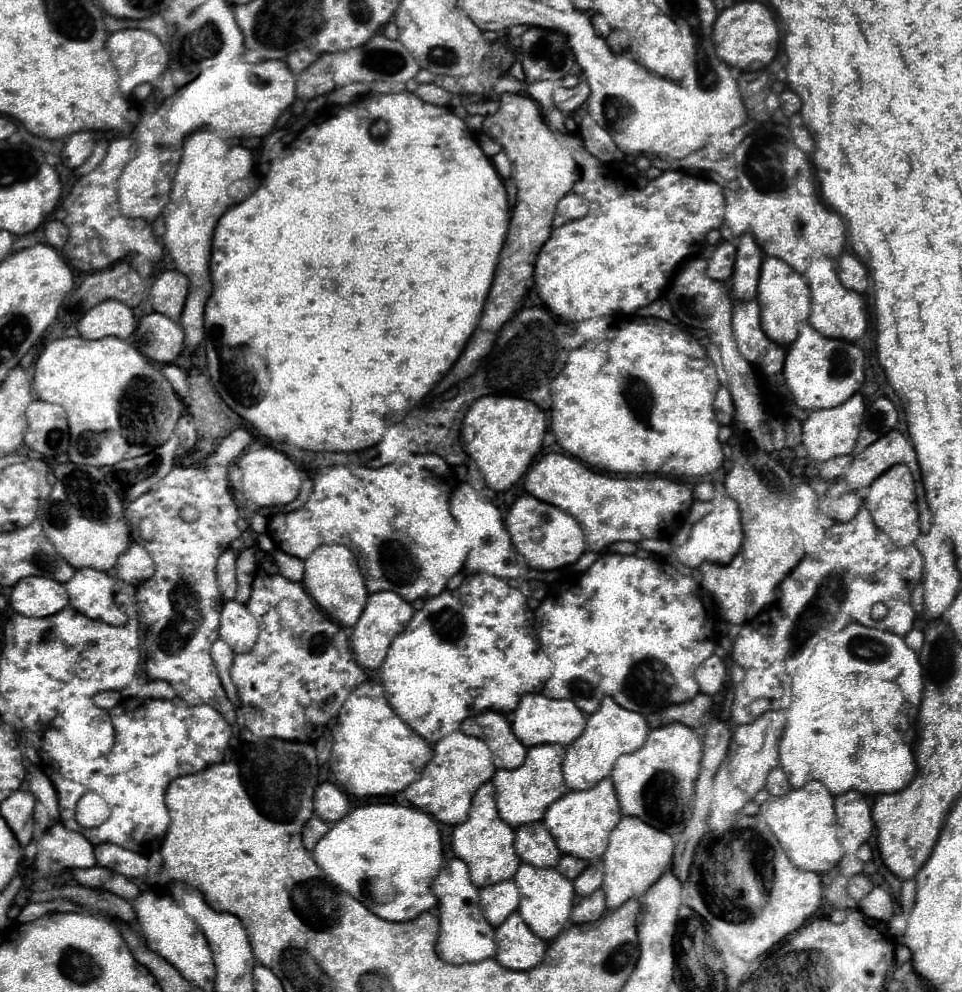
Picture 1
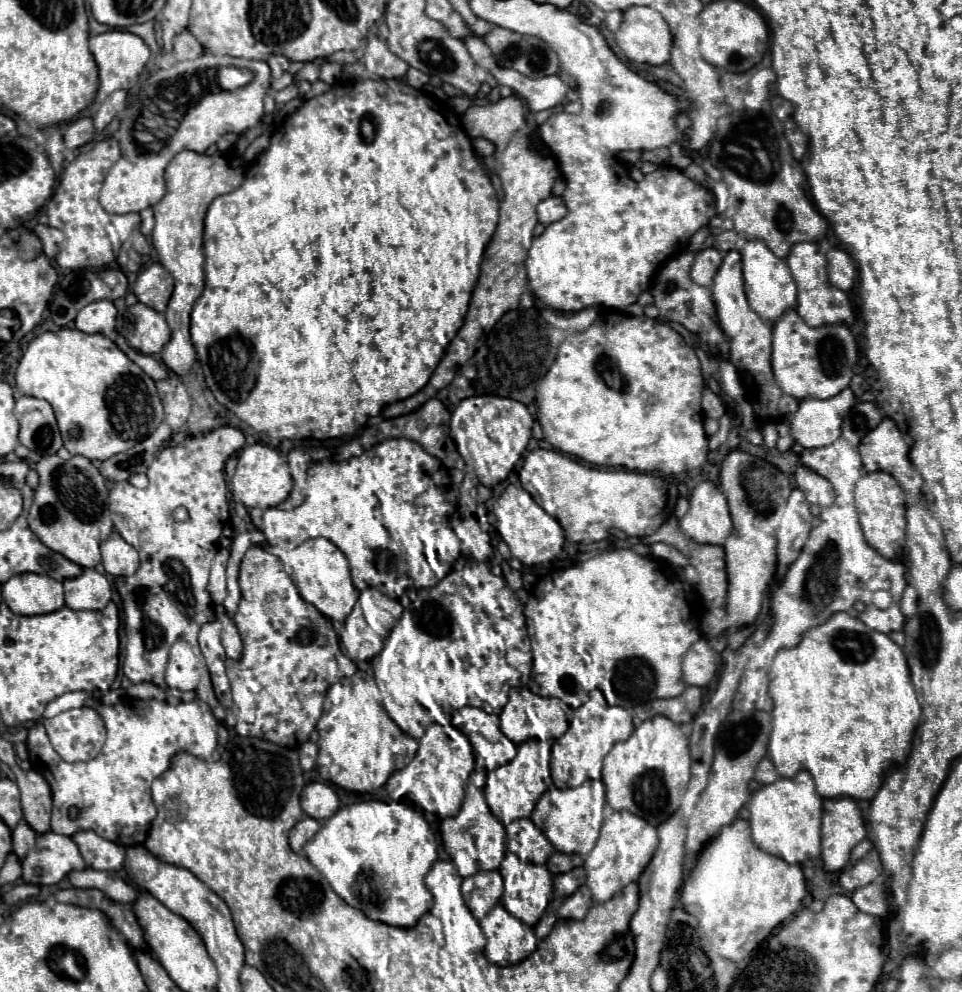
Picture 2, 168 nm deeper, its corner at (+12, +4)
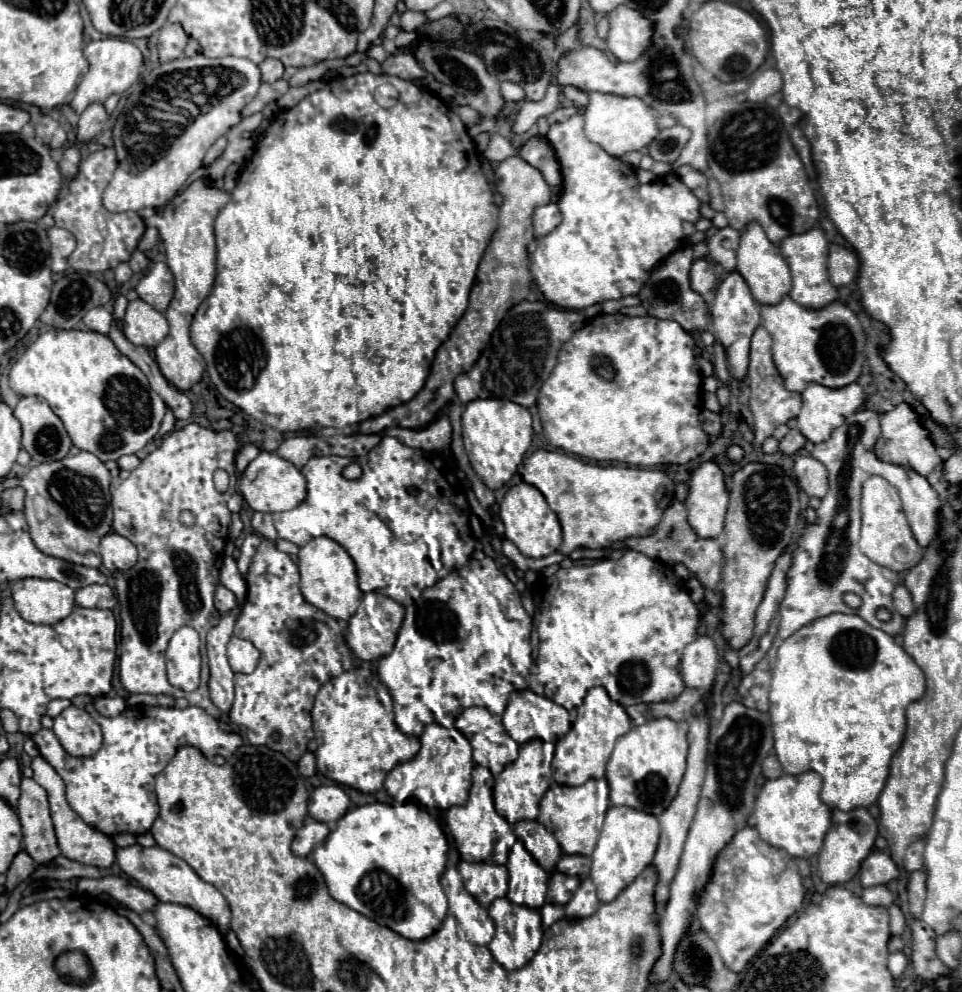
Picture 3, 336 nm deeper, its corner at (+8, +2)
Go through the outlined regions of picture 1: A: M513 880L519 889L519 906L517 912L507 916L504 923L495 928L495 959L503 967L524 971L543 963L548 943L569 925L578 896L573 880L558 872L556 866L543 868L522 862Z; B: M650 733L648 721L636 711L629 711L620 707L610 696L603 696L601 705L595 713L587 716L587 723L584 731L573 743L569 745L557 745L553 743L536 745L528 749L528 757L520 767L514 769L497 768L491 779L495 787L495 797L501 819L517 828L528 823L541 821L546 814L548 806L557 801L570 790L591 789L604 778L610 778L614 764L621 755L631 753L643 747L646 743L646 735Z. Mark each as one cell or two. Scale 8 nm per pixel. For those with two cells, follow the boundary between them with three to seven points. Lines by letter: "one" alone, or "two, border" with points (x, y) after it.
A: two, border (517, 911), (527, 925), (547, 943)
B: two, border (567, 745), (561, 763), (561, 770), (567, 786), (571, 789)

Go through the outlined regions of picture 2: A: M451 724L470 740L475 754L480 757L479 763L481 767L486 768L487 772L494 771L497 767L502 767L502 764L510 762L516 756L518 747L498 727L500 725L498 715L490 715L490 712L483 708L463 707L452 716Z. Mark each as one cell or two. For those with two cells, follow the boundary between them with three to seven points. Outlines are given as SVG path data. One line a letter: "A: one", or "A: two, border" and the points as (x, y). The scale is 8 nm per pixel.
A: one

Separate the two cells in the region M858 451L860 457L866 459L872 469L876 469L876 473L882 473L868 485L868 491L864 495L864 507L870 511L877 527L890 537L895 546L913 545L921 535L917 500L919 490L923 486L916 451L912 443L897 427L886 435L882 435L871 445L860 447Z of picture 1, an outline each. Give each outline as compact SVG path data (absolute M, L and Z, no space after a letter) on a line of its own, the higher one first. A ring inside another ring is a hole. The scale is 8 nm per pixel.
M898 427L882 435L871 445L860 447L858 451L860 457L866 459L872 469L876 469L876 473L882 473L895 464L906 463L912 470L917 488L923 488L916 451L906 434L898 430Z
M898 463L889 467L868 485L868 491L864 495L864 507L870 511L877 527L890 537L895 546L913 545L921 535L917 506L918 493L919 489L915 484L912 470L907 467L906 463Z

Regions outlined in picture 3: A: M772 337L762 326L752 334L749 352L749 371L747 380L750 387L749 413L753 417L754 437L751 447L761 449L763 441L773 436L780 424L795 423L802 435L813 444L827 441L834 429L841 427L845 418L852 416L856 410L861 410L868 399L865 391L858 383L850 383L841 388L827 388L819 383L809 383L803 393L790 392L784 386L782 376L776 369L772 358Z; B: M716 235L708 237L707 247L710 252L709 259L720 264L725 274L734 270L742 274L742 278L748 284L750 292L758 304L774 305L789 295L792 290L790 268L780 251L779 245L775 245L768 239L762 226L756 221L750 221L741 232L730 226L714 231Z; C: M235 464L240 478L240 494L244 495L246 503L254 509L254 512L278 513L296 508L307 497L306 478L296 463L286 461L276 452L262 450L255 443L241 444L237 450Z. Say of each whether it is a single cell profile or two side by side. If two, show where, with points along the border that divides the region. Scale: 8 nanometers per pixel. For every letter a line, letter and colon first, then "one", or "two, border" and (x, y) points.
A: two, border (801, 393), (801, 407), (794, 421)
B: two, border (741, 232), (736, 252), (736, 269)
C: two, border (263, 450), (250, 462), (240, 474)

